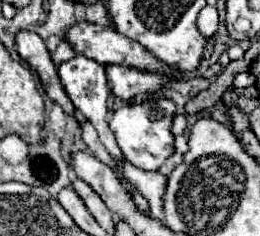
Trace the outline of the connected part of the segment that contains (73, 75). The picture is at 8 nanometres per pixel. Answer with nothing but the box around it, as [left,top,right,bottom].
[59,54,151,214]

